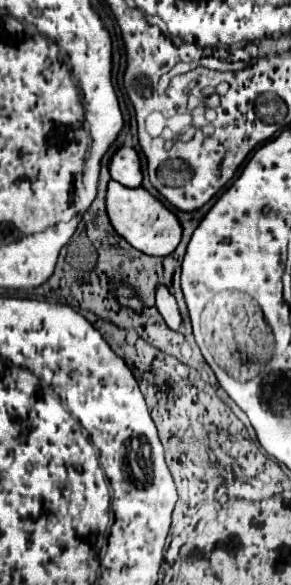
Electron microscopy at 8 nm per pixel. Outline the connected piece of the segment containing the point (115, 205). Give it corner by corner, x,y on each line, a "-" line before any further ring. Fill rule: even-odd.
112,179
106,189
106,213
108,213
108,219
110,219
112,227
116,229
116,233
120,237
124,237
132,247
136,247
138,251
142,251
146,255
166,257
180,243
182,227
180,227
176,215
142,187
128,189

